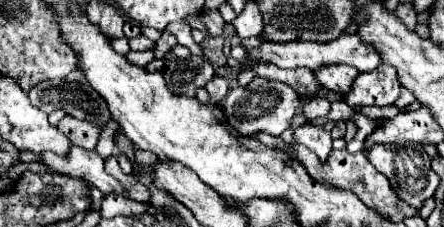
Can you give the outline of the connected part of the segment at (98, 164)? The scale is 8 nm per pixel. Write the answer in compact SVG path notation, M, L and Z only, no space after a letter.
M74 147L70 149L70 157L58 157L56 153L42 153L42 157L34 157L34 153L20 153L20 157L24 163L42 161L56 173L86 179L92 185L96 185L104 195L108 195L110 191L124 193L118 181L104 171L104 159L96 151Z

